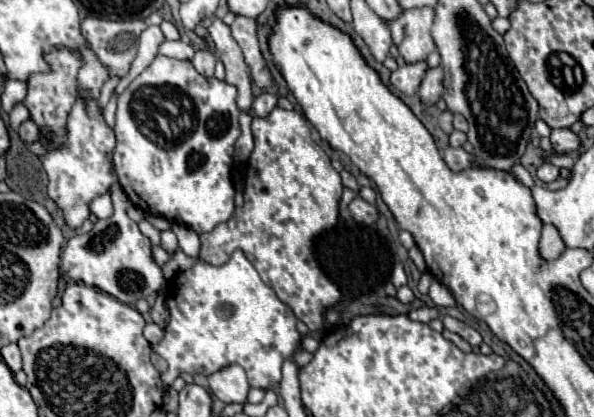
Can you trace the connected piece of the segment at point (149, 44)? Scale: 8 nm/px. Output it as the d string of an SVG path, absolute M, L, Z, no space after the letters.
M150 25L150 27L140 35L138 55L136 55L136 59L132 61L132 67L130 67L130 71L126 73L126 77L122 77L120 83L118 83L118 87L114 89L116 93L122 93L122 91L134 81L134 77L140 75L140 73L152 63L152 59L158 55L158 47L160 47L162 41L164 41L164 33L162 33L160 27L154 27L154 25Z

